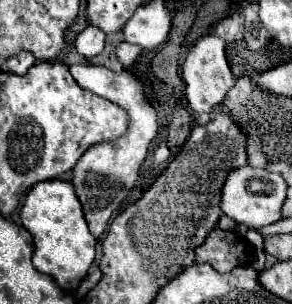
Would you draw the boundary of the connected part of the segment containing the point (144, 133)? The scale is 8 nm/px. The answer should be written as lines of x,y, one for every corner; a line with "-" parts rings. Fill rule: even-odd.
72,65
70,73
76,79
76,83
80,83
84,89
120,105
128,113
128,131
122,137
92,145
72,167
70,181
76,189
78,201
82,203
82,211
90,227
90,233
94,237
100,237
106,231
112,213
120,207
120,203
128,197
128,193
138,181
140,165
146,159
148,147
158,133
158,119
156,119
156,111
144,99
140,81
132,73
128,71
114,73
106,67
96,67
96,65

